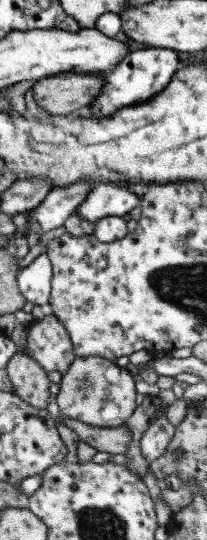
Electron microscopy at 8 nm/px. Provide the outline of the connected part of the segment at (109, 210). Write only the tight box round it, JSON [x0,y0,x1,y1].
[76,182,140,225]

